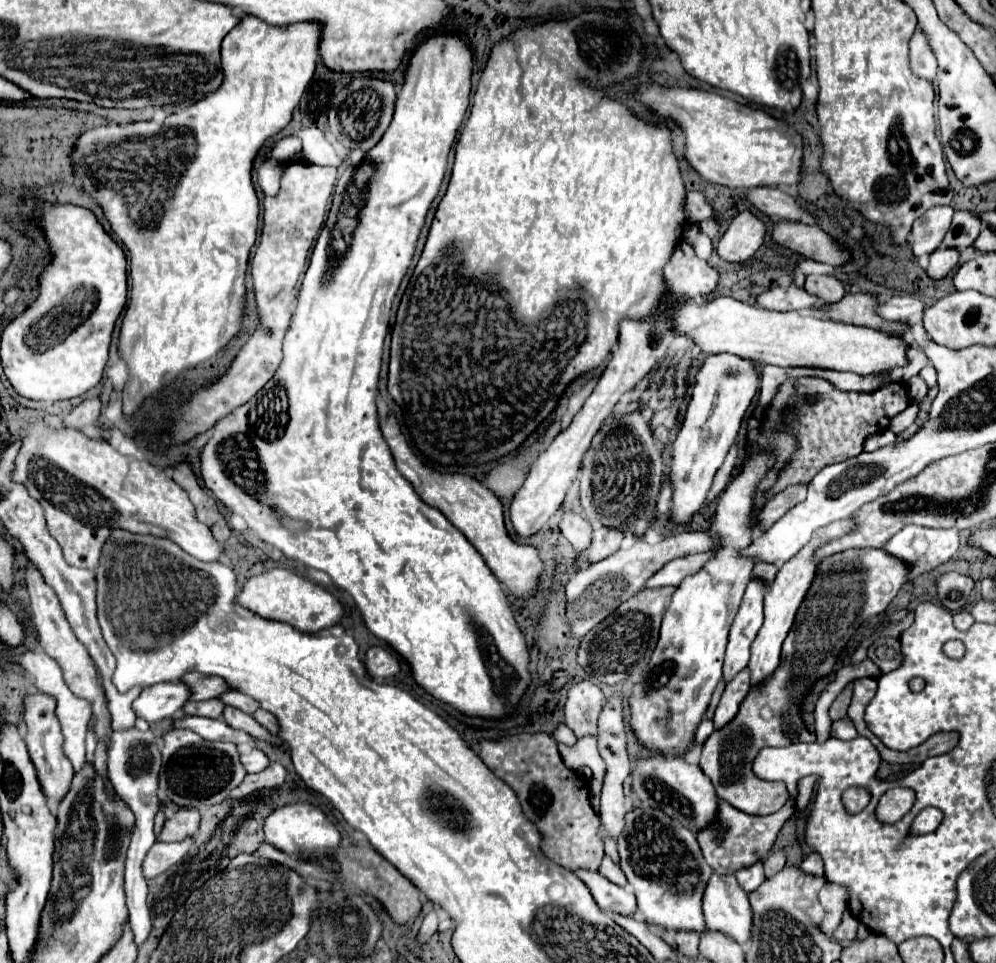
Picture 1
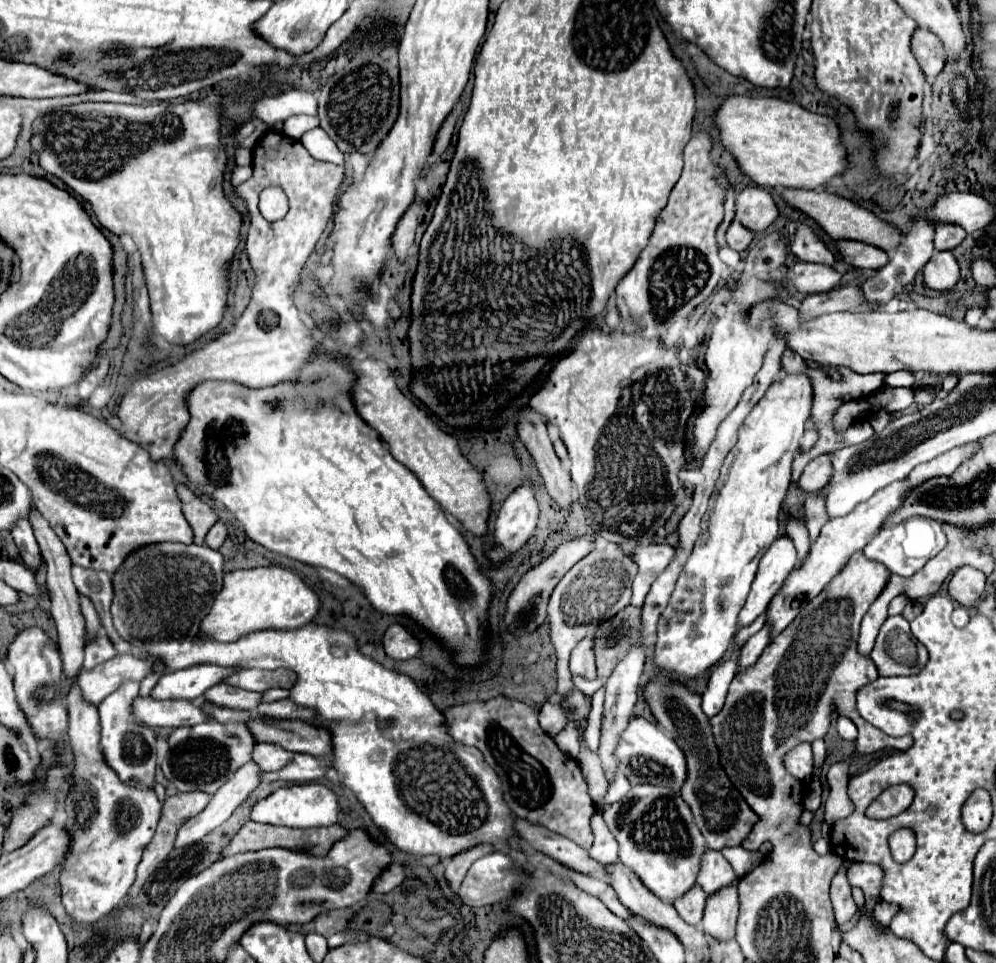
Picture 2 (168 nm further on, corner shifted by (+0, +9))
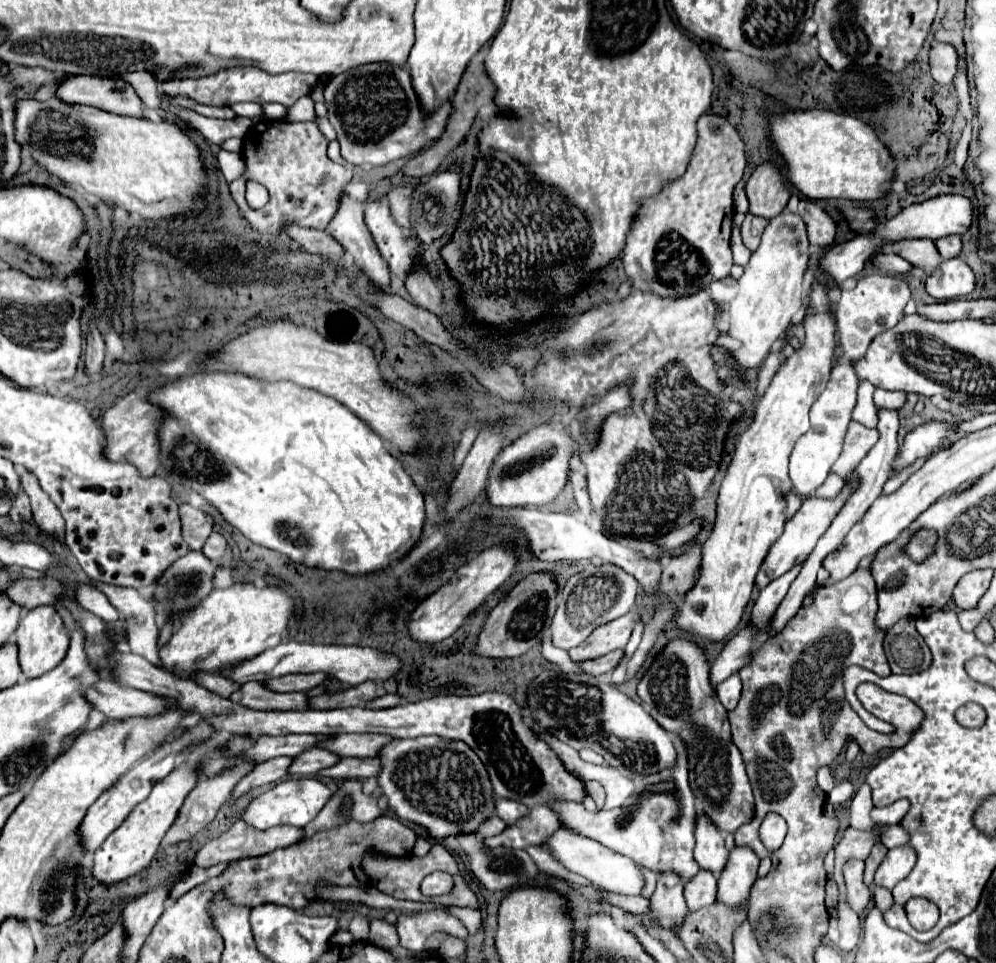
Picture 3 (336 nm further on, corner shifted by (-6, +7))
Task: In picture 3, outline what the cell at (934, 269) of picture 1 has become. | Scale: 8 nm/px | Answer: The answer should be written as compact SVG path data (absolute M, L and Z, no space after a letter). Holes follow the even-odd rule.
M957 257L941 261L939 267L927 277L927 293L937 299L961 299L967 297L973 287L973 271Z

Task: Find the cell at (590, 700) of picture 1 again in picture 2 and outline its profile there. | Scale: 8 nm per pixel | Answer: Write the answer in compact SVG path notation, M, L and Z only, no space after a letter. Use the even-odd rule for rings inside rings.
M593 635L579 641L579 645L571 653L571 673L579 673L583 677L595 679L595 653L593 653Z

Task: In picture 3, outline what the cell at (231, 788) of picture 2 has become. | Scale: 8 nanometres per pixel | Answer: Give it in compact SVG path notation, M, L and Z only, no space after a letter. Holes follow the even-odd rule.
M277 757L277 759L269 759L265 763L259 763L249 775L245 775L233 789L231 797L237 799L237 797L243 797L249 789L255 789L259 785L265 785L265 783L275 783L279 779L283 779L287 775L287 767L289 767L289 761L291 757Z

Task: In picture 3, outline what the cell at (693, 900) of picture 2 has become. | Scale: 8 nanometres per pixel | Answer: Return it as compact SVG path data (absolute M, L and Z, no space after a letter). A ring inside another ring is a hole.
M699 871L699 875L685 885L687 907L691 911L709 907L715 903L715 893L717 893L717 877L709 871Z

